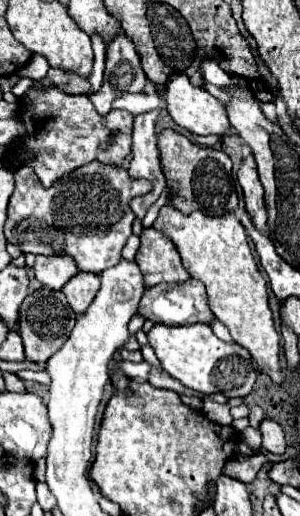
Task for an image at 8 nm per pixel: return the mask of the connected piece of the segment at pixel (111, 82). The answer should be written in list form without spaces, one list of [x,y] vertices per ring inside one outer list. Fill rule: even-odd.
[[[118,34],[106,44],[106,70],[102,88],[90,96],[94,108],[100,114],[108,114],[112,100],[126,92],[142,92],[146,86],[146,74],[140,66],[140,56],[128,36]]]

